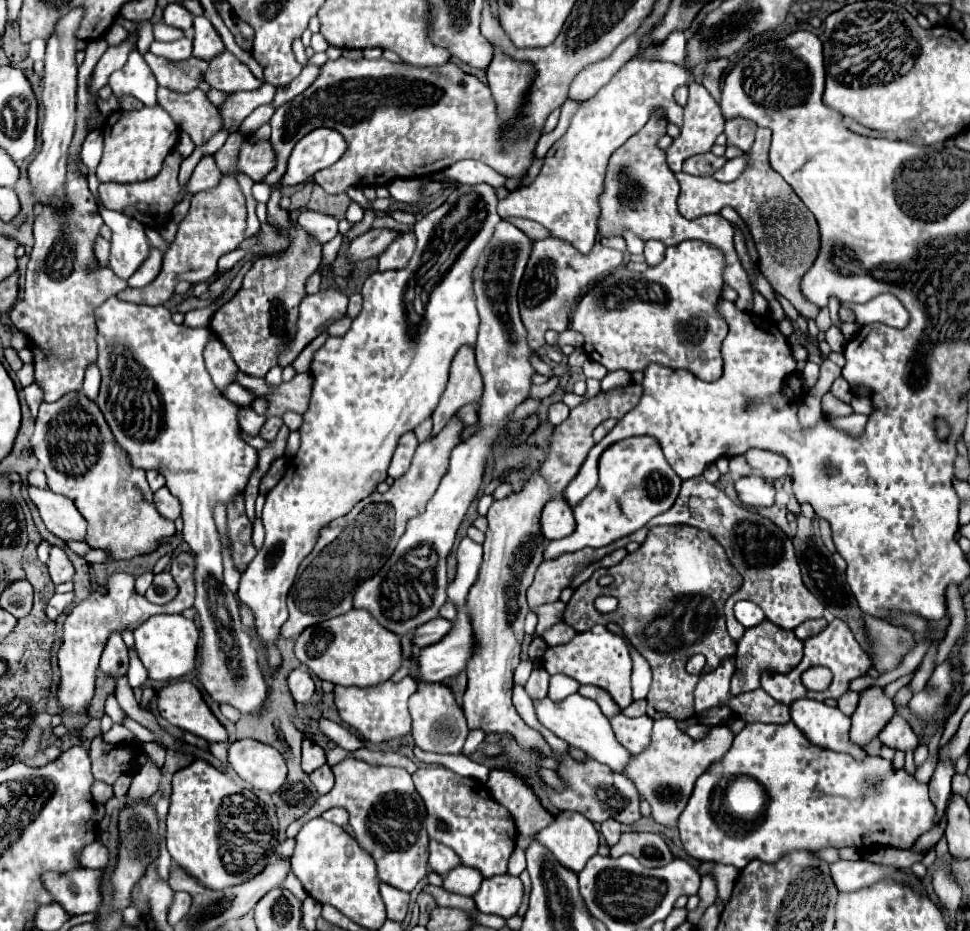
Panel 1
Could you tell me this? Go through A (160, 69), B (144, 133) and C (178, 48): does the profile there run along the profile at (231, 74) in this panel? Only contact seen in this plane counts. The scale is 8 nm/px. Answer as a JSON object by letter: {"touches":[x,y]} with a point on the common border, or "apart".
{"A":{"touches":[206,70]},"B":"apart","C":"apart"}

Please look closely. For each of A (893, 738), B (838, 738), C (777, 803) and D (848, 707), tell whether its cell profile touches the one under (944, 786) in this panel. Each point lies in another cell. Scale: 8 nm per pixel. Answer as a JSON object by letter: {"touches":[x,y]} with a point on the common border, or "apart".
{"A":"apart","B":"apart","C":{"touches":[932,802]},"D":"apart"}

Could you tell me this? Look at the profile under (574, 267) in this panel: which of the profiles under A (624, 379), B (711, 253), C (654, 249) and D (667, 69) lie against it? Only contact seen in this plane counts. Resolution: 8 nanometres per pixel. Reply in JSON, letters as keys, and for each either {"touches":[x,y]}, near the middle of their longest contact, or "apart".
{"A":"apart","B":{"touches":[588,291]},"C":"apart","D":{"touches":[572,245]}}

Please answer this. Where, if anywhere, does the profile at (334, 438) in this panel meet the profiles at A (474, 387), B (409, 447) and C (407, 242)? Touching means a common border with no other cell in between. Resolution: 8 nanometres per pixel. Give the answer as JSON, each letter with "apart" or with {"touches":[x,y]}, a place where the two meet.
{"A":{"touches":[448,374]},"B":{"touches":[395,448]},"C":{"touches":[408,261]}}

